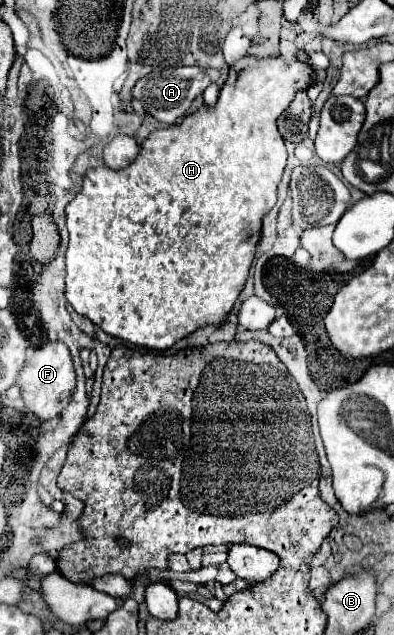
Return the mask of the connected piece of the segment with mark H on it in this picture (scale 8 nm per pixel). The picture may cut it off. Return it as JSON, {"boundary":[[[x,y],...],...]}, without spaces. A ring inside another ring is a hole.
{"boundary":[[[242,57],[230,67],[228,81],[224,83],[218,103],[212,109],[200,107],[196,113],[184,117],[180,125],[150,133],[148,139],[142,141],[142,151],[138,153],[138,157],[122,171],[114,171],[108,167],[88,169],[88,173],[84,175],[82,191],[66,207],[66,227],[70,233],[70,243],[66,251],[66,299],[76,309],[76,313],[88,317],[94,325],[98,325],[108,335],[126,339],[134,345],[152,347],[152,349],[168,349],[176,341],[184,339],[186,335],[194,333],[204,325],[222,323],[246,283],[248,269],[252,265],[256,245],[262,235],[262,219],[276,203],[276,187],[280,183],[288,159],[282,135],[276,129],[276,119],[288,107],[294,93],[308,89],[310,85],[312,85],[312,77],[308,69],[298,61],[286,63],[282,57],[266,57],[266,59]]]}

